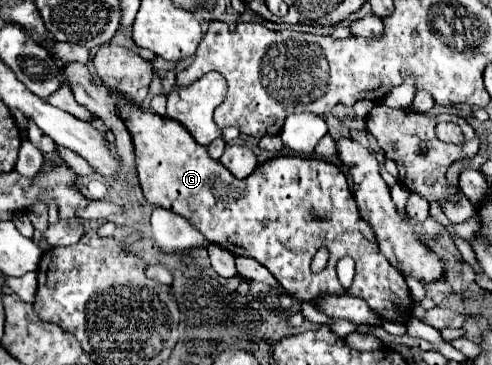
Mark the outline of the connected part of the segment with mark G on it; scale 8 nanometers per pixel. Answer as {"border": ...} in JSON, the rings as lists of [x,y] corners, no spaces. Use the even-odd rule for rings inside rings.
{"border":[[[116,98],[116,108],[132,136],[140,186],[144,188],[144,196],[150,204],[174,210],[182,218],[190,220],[208,242],[222,246],[234,256],[252,256],[254,260],[262,262],[274,274],[278,284],[302,302],[312,302],[320,294],[350,294],[366,300],[366,304],[384,320],[394,320],[398,324],[410,322],[412,298],[406,280],[396,268],[390,266],[386,256],[378,254],[378,244],[374,240],[376,236],[368,222],[360,218],[358,206],[348,188],[348,180],[336,164],[316,158],[278,156],[260,164],[248,178],[238,180],[218,160],[212,160],[208,156],[208,150],[194,142],[190,132],[184,130],[184,126],[180,126],[178,122],[152,114],[150,110],[144,110],[136,104],[126,104],[126,100],[122,98]],[[324,246],[328,248],[326,268],[322,272],[310,272],[310,262],[314,254]],[[344,256],[350,256],[356,262],[356,276],[348,290],[342,288],[336,276],[336,262]]]}

